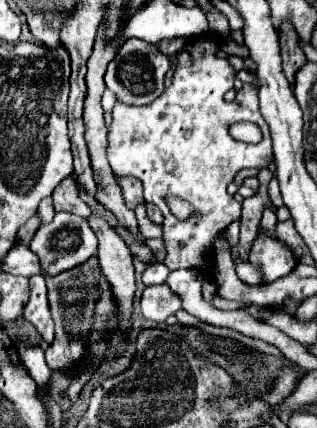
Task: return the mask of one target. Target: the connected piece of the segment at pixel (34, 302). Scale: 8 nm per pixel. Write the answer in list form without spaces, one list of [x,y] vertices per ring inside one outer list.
[[[31,276],[31,298],[25,304],[23,316],[39,330],[43,340],[51,344],[53,340],[53,320],[49,312],[49,302],[47,302],[47,288],[45,288],[45,278],[43,276]]]

